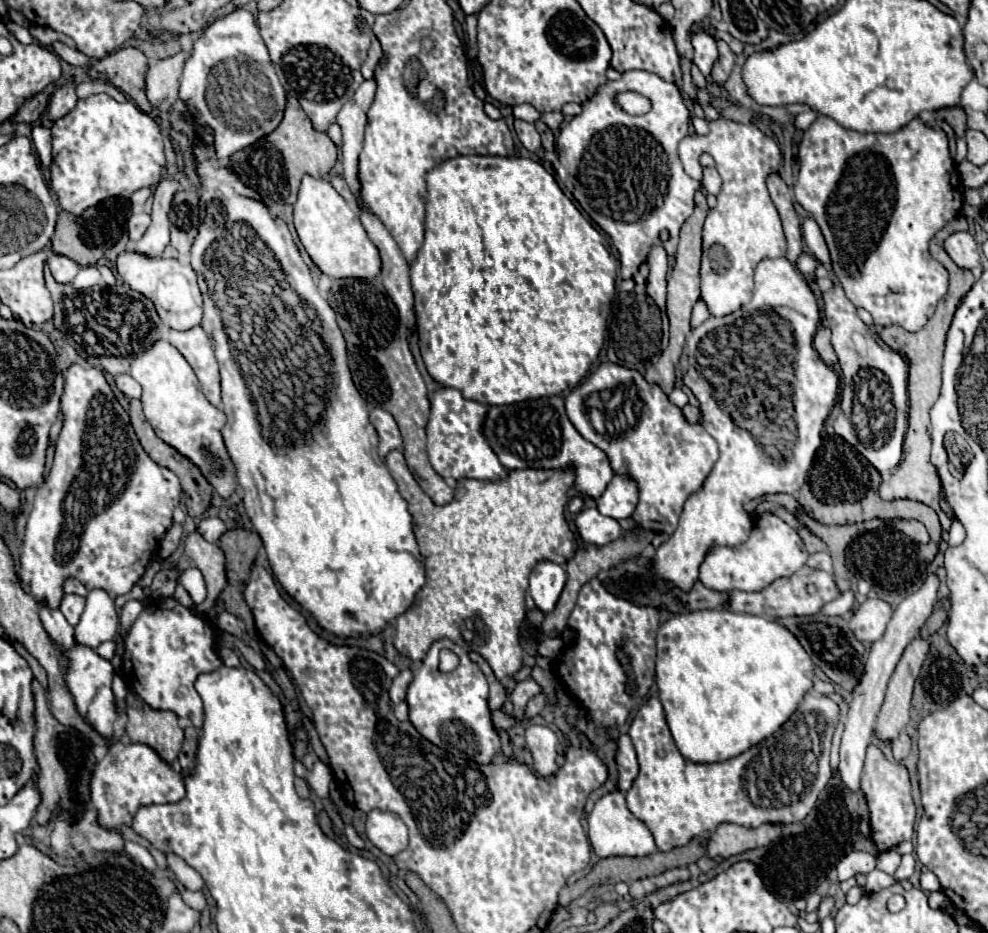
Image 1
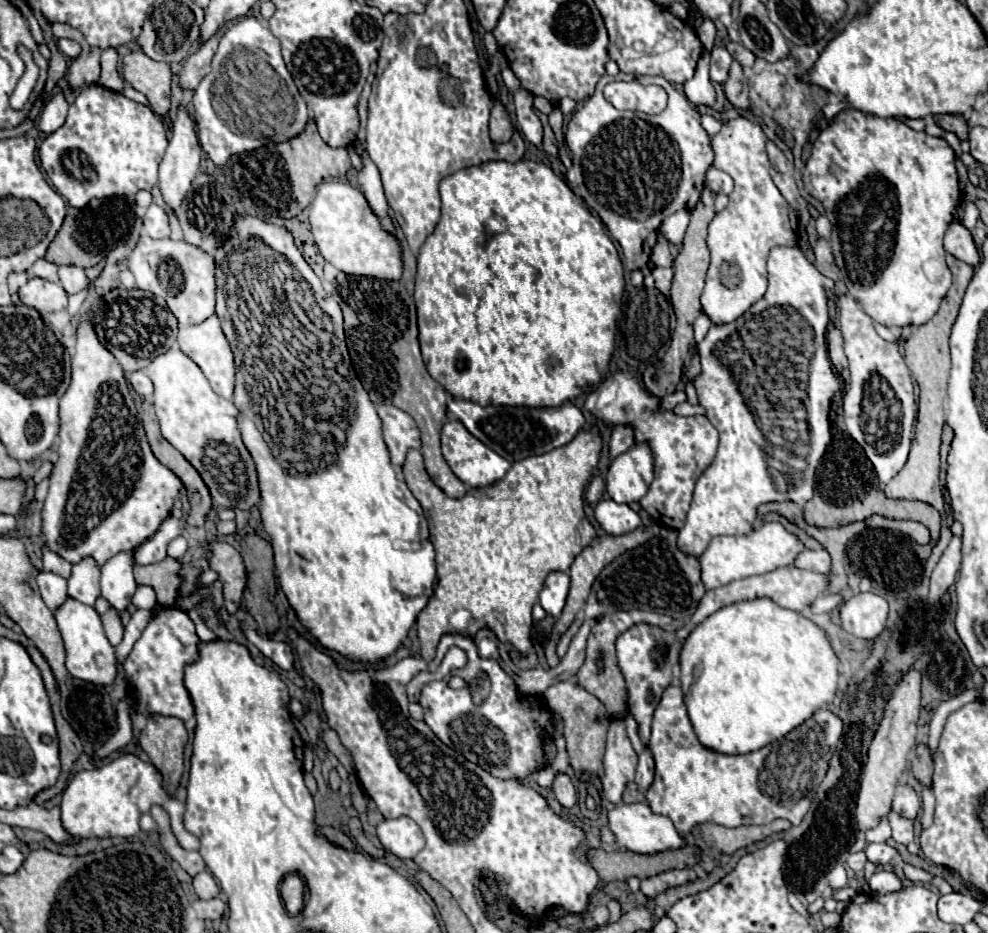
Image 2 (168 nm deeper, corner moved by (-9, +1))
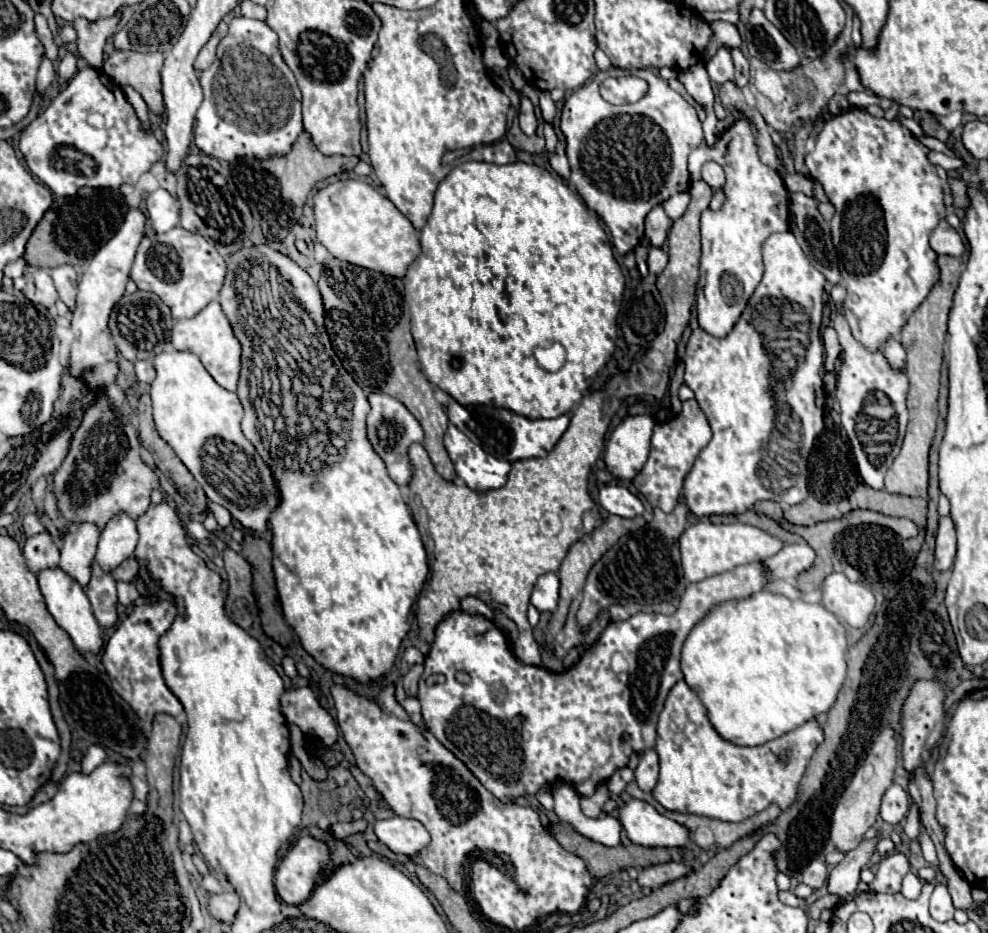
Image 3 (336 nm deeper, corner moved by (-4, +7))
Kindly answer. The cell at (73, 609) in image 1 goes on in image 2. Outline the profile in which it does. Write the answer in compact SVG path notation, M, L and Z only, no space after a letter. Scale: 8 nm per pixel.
M84 559L72 567L72 577L68 579L68 597L94 607L100 597L100 567L92 559Z

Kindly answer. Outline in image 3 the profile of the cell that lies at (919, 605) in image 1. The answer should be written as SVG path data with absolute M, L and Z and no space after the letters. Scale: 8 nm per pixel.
M939 517L939 531L937 531L937 545L935 545L935 569L947 571L953 565L957 549L955 527L951 517Z

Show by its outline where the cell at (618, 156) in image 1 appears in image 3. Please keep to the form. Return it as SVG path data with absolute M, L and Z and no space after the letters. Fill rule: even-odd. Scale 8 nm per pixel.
M611 67L607 71L597 73L589 83L581 89L573 91L569 99L565 99L561 113L561 131L565 135L567 159L571 165L571 183L577 187L585 205L593 209L603 221L610 233L612 246L619 255L633 251L643 237L643 219L645 215L659 203L667 201L677 191L685 191L691 185L687 171L689 153L703 143L703 129L693 105L689 105L677 91L669 87L669 83L655 75L651 69L617 69ZM609 75L635 75L647 81L647 93L631 105L611 105L599 95L599 85Z

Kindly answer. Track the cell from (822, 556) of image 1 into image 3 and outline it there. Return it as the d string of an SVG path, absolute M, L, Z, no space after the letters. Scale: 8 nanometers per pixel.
M807 543L785 545L777 555L763 561L763 567L771 573L771 579L795 579L799 573L807 571L815 559L815 551Z

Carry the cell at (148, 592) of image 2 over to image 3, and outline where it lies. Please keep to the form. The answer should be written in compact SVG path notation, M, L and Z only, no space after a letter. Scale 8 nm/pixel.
M117 583L117 597L119 597L119 603L127 607L127 605L133 605L137 601L139 593L131 583Z

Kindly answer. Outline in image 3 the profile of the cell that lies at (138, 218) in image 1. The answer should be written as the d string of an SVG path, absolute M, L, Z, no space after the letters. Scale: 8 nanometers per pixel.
M157 189L147 197L147 217L157 233L165 233L179 225L179 207L171 193Z

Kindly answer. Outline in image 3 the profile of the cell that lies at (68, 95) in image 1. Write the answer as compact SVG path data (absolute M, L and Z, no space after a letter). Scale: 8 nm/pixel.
M119 9L113 17L107 19L97 19L97 21L87 21L83 17L73 21L73 27L77 31L77 47L79 55L93 67L101 69L103 65L103 45L107 37L111 37L117 31L117 25L123 17L123 11Z

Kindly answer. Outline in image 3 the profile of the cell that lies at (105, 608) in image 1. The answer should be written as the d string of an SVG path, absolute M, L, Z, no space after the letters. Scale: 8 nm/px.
M117 513L111 521L103 527L95 559L99 565L109 573L115 569L123 559L131 557L137 545L137 527L135 521L127 513Z

